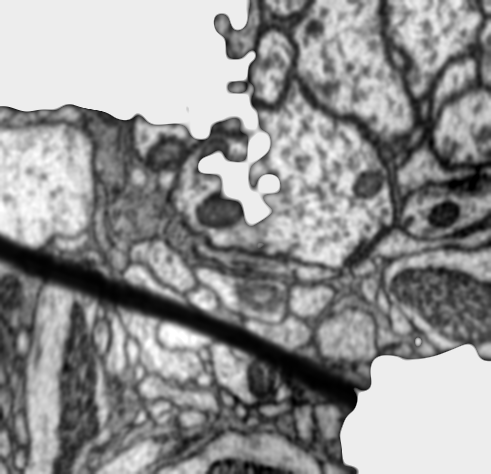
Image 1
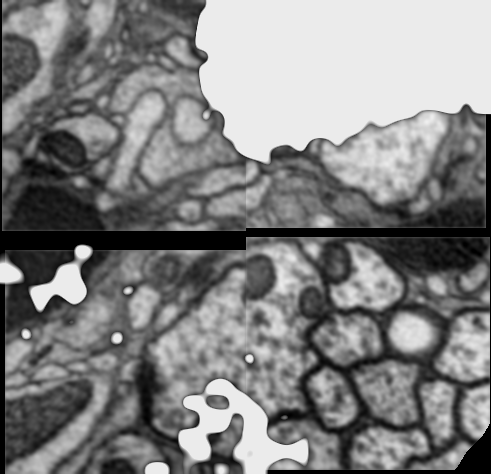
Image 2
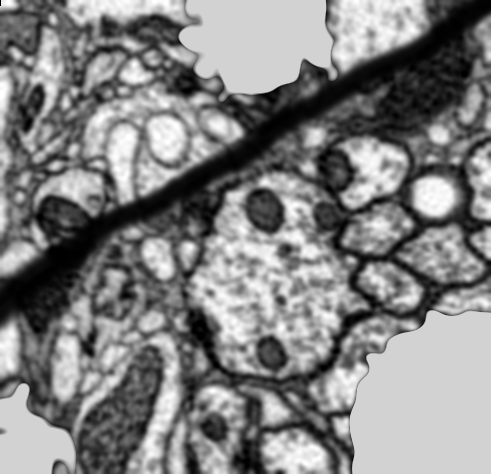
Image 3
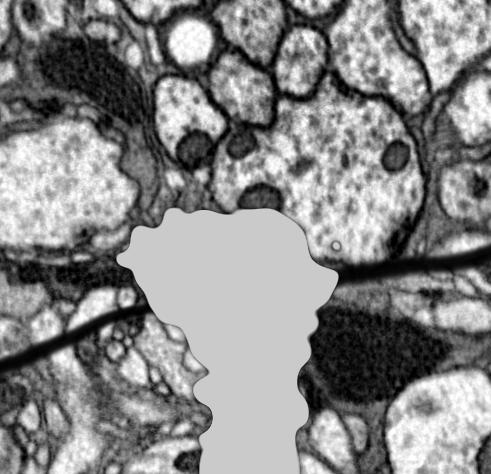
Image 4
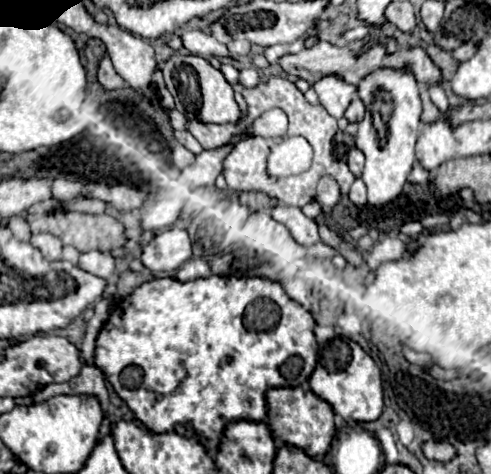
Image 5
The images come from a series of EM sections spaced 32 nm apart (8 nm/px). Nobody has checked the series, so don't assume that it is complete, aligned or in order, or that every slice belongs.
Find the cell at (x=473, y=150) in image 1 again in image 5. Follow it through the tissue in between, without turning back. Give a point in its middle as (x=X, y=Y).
(x=55, y=435)

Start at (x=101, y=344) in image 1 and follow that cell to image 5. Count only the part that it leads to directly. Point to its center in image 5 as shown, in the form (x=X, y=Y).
(x=354, y=112)

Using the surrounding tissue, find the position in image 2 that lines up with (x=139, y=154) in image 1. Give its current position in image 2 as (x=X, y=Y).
(x=351, y=241)

